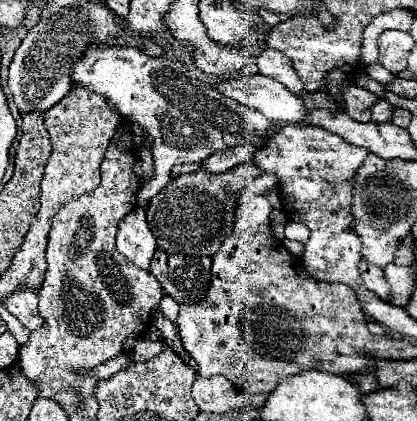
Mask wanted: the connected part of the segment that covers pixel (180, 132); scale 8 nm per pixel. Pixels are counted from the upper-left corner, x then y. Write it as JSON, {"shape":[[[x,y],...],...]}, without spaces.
{"shape":[[[91,44],[87,52],[71,66],[71,84],[73,86],[83,86],[89,88],[95,94],[105,96],[111,100],[119,112],[131,120],[137,122],[139,126],[147,128],[147,132],[153,138],[153,160],[155,160],[155,176],[147,182],[141,184],[137,192],[137,206],[145,208],[153,196],[157,196],[167,184],[169,184],[169,174],[175,164],[183,162],[201,162],[207,160],[217,150],[225,150],[229,146],[237,144],[251,144],[251,142],[261,142],[265,138],[265,130],[269,120],[245,106],[239,104],[215,88],[209,88],[209,84],[201,82],[195,74],[191,74],[179,60],[169,60],[169,58],[149,58],[145,56],[139,48],[129,48],[129,46],[103,46],[103,44]]]}

